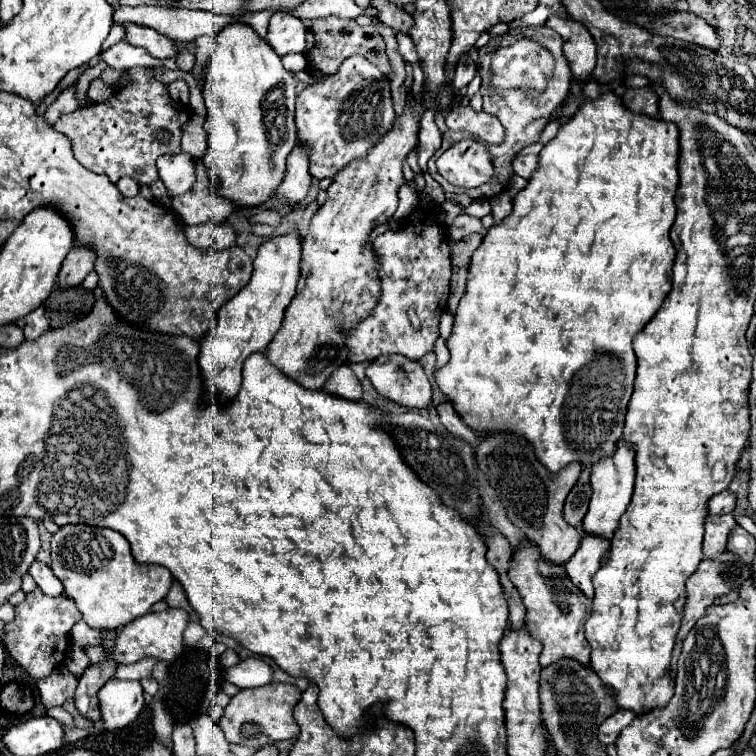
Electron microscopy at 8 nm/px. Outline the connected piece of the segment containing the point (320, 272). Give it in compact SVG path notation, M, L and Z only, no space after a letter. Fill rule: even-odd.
M423 92L423 104L419 104L415 98L407 104L405 112L397 116L397 128L369 152L369 156L361 160L353 160L353 164L347 164L345 170L341 170L331 186L327 188L327 200L317 210L317 214L311 220L309 234L303 240L303 260L301 260L301 280L297 284L297 294L291 300L291 304L285 310L283 324L271 344L267 346L269 360L285 372L289 378L297 380L305 388L323 388L327 378L347 362L349 348L345 344L347 334L357 328L361 320L365 320L373 308L379 302L381 296L381 278L379 278L379 256L373 250L371 232L375 226L385 224L393 212L397 210L397 192L405 184L401 164L403 158L415 148L417 134L419 134L419 120L423 114L423 108L429 108L425 104L425 92Z

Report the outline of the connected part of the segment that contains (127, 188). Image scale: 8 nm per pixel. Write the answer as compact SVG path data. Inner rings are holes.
M123 178L123 180L119 180L117 182L117 188L119 188L119 192L123 194L123 196L137 196L139 194L139 182L137 180L133 180L133 178Z

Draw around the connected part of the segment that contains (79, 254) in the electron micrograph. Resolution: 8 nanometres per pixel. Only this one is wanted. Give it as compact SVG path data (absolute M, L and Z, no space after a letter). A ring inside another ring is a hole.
M81 244L75 246L69 256L63 260L63 266L59 270L59 286L67 288L67 286L79 286L83 282L83 278L93 270L95 264L95 250Z

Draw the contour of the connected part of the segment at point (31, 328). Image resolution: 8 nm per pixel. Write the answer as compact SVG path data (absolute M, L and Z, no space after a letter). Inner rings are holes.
M37 306L35 310L31 310L27 316L25 316L25 338L27 340L35 340L37 336L41 336L41 332L45 332L49 328L49 322L47 322L47 316L45 316L45 308L43 306Z

